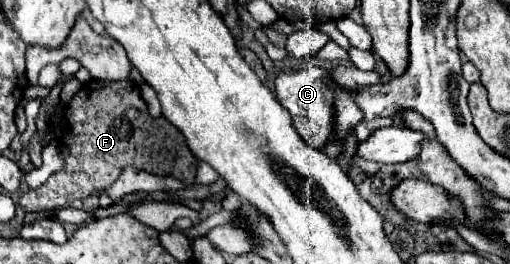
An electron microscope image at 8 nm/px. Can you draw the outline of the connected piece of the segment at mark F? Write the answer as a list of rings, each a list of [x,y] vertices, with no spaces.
[[[90,80],[88,84],[82,86],[82,90],[72,98],[70,106],[64,108],[66,114],[66,130],[62,134],[62,156],[66,160],[64,170],[52,174],[48,182],[44,182],[38,190],[32,190],[28,194],[20,194],[20,206],[26,212],[40,212],[40,210],[58,210],[64,208],[66,202],[72,200],[82,200],[88,198],[92,192],[110,188],[116,178],[120,176],[122,168],[132,164],[140,170],[152,172],[156,176],[174,176],[174,178],[184,178],[186,184],[194,182],[198,160],[190,152],[190,148],[184,142],[184,136],[174,124],[170,124],[166,118],[152,118],[148,112],[146,102],[140,96],[140,88],[132,80]]]

